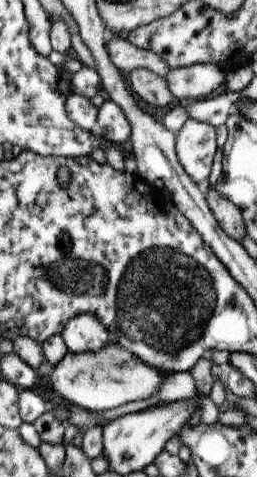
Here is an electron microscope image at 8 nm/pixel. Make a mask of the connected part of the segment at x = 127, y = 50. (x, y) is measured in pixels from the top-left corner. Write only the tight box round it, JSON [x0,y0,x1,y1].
[105,31,170,78]

